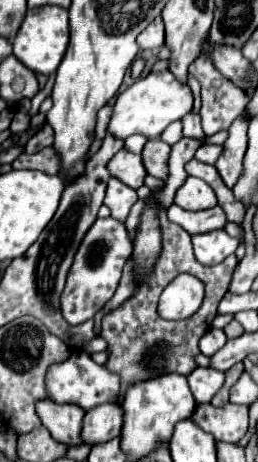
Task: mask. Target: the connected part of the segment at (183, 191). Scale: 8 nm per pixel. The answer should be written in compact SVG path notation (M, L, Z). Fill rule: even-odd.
M189 176L187 182L177 190L175 204L181 206L183 210L197 212L197 210L207 210L217 206L217 198L207 182L201 182L199 178Z

